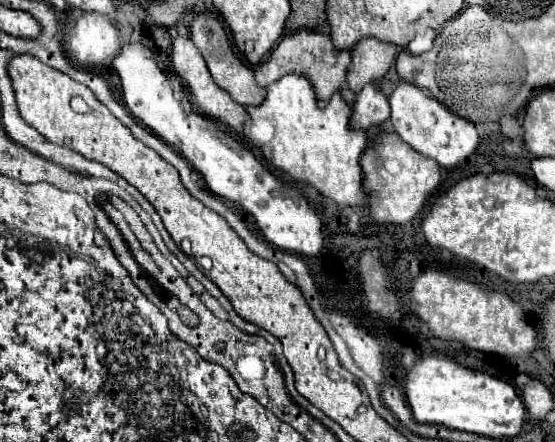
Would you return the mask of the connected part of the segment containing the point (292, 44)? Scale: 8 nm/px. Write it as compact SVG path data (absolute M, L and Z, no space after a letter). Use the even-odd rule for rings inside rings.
M298 30L298 32L286 34L280 40L280 44L270 52L270 58L256 66L256 82L260 86L268 86L288 72L306 74L310 78L312 86L316 88L316 94L320 96L320 106L324 106L336 90L344 88L348 66L350 66L350 52L338 50L332 44L330 36L318 34L318 32L308 32L308 30Z

